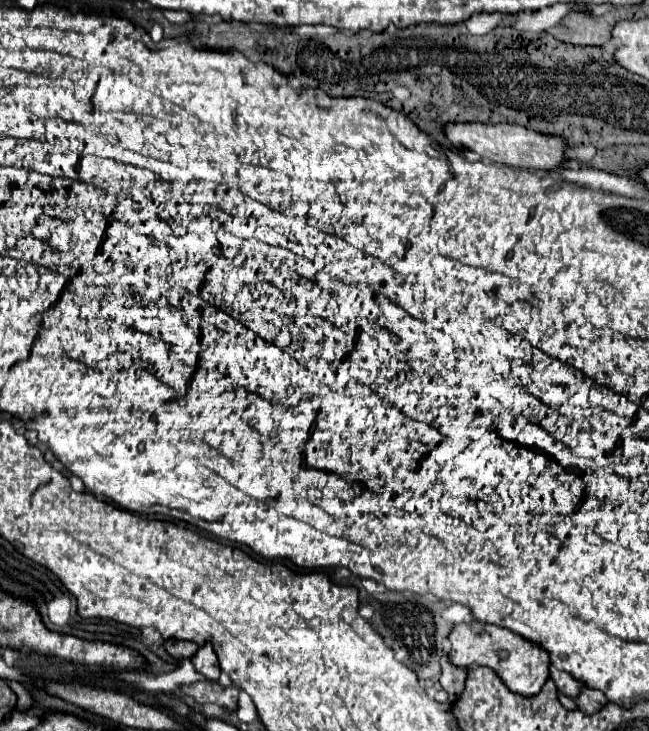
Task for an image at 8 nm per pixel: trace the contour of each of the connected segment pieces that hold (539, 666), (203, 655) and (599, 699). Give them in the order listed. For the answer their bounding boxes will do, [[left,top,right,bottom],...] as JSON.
[[446,621,550,697],[192,645,220,681],[576,687,608,715]]

